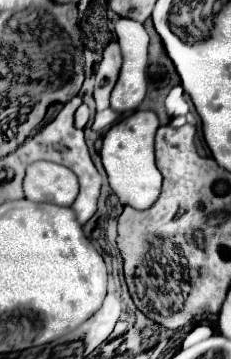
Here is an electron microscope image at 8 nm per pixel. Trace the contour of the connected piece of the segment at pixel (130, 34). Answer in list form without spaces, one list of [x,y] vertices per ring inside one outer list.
[[[119,18],[115,24],[117,42],[121,48],[123,64],[119,72],[119,80],[111,92],[111,108],[115,112],[133,112],[145,98],[147,80],[147,46],[149,34],[145,32],[141,22]]]

